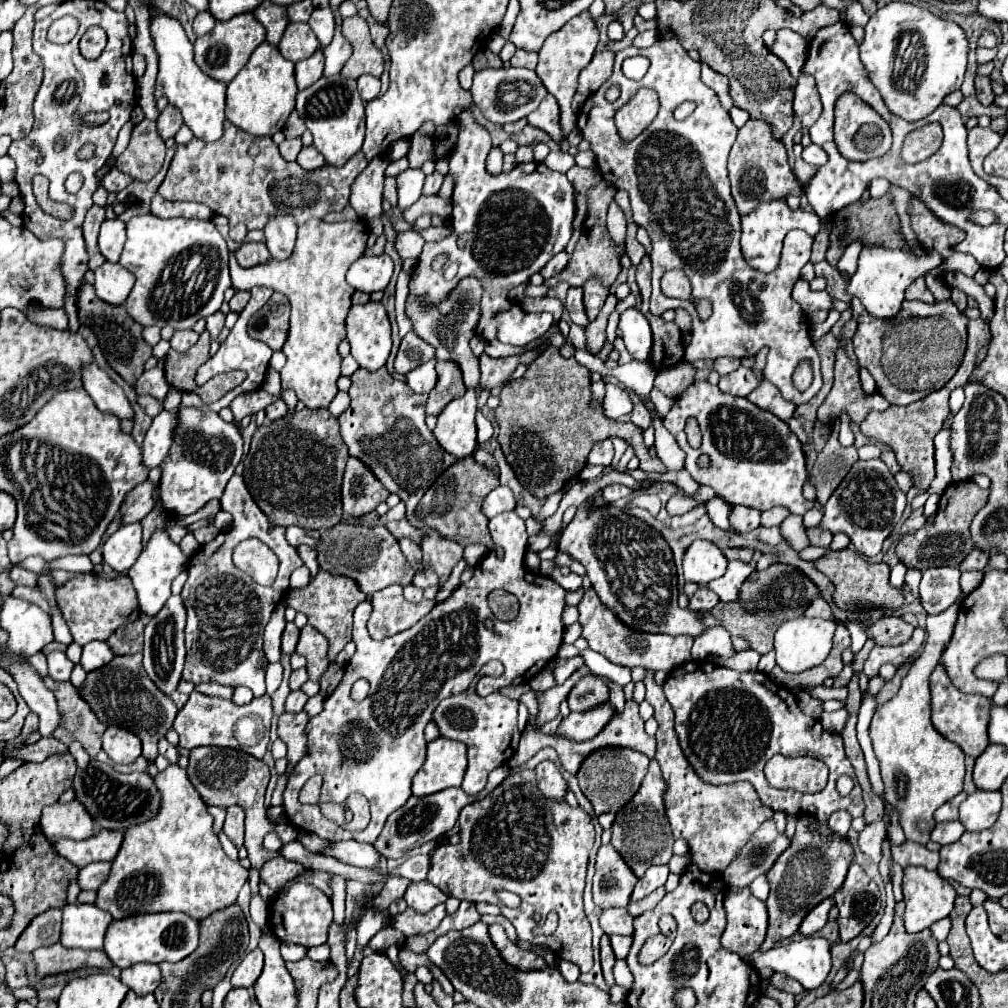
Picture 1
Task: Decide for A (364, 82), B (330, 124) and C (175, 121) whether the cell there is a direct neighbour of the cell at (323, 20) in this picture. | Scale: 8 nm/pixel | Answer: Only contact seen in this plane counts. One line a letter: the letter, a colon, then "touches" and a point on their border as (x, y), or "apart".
A: apart
B: apart
C: apart

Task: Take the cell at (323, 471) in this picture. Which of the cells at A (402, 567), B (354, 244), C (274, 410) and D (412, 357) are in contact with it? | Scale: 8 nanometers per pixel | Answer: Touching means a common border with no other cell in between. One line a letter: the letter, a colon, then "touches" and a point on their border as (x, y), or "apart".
A: touches (333, 526)
B: touches (323, 407)
C: touches (277, 418)
D: apart

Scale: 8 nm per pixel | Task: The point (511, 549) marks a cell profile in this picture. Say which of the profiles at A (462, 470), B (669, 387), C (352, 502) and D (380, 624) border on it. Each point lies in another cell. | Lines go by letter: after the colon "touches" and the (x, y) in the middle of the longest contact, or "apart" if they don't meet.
A: touches (490, 533)
B: apart
C: apart
D: touches (396, 633)

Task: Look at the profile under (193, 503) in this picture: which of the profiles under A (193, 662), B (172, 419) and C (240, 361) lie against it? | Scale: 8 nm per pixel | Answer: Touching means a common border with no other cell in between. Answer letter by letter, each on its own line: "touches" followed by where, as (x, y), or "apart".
A: touches (226, 485)
B: touches (174, 436)
C: touches (198, 409)

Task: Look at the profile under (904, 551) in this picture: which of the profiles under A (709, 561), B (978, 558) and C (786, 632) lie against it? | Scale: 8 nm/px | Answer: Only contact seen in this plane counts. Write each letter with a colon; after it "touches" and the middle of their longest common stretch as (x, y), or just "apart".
A: apart
B: touches (965, 558)
C: apart

